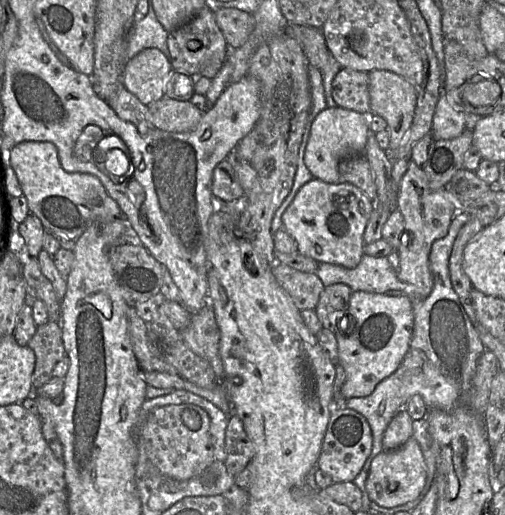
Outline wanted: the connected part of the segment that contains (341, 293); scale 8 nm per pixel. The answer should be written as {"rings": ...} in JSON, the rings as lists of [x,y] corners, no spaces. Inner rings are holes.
{"rings":[[[343,283],[324,287],[315,308],[322,328],[334,334],[338,332],[338,321],[347,313],[352,290]]]}

